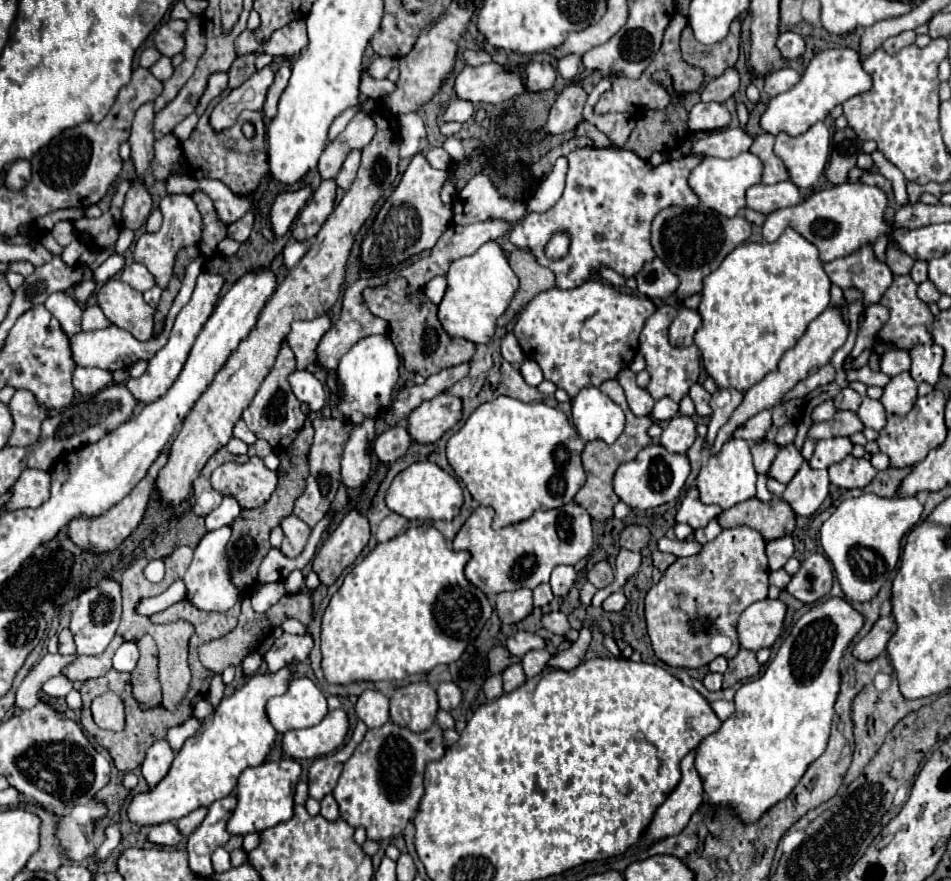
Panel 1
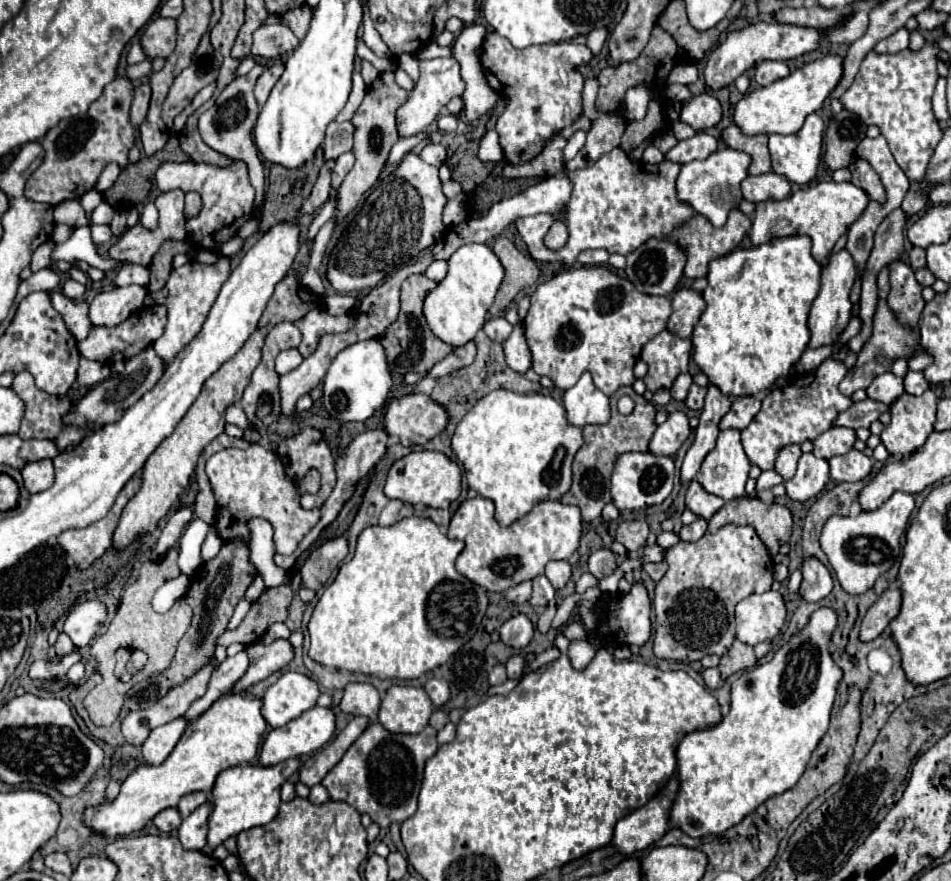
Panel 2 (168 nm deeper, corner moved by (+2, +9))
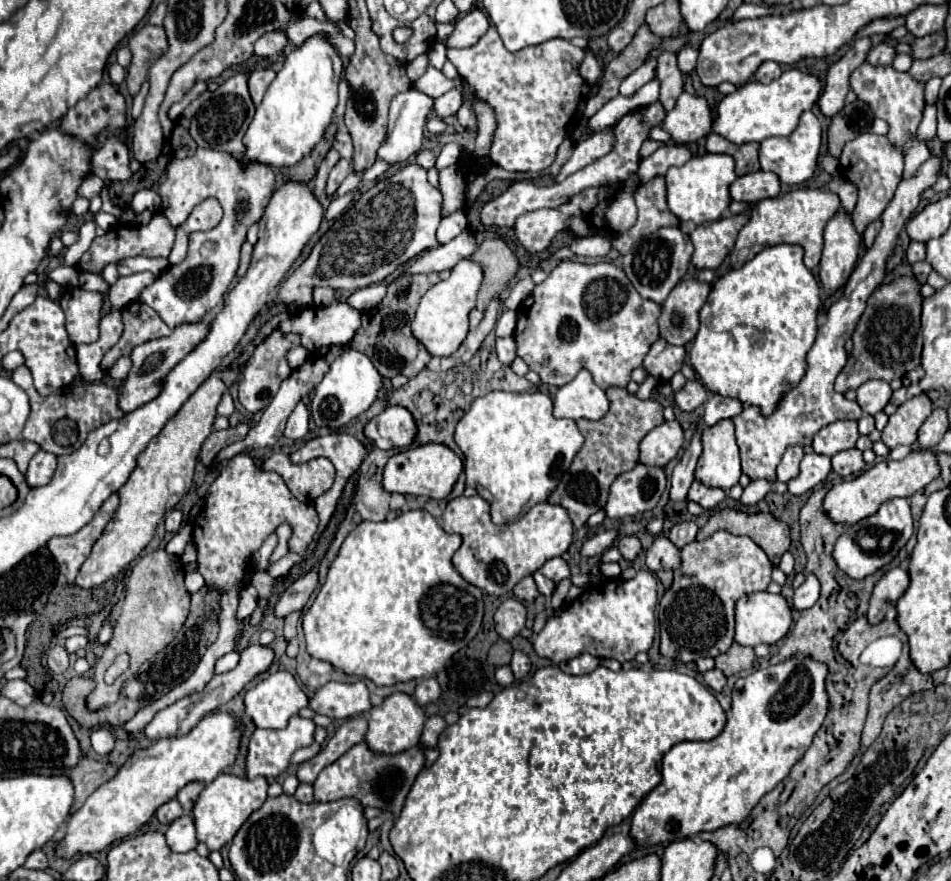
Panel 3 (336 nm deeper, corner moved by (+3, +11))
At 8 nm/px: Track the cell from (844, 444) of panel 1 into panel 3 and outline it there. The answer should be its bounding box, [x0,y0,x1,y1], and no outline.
[813,421,859,457]

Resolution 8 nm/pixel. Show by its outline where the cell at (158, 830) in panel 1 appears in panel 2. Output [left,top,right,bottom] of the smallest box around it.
[154,809,182,833]

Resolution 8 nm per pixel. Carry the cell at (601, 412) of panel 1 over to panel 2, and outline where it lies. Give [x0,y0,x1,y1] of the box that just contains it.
[564,373,610,427]

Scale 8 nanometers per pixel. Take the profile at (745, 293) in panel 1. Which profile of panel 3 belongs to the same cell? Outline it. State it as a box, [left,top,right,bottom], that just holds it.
[689,245,821,417]

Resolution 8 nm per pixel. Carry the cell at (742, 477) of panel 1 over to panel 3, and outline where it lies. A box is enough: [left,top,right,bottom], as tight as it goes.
[695,419,741,491]

